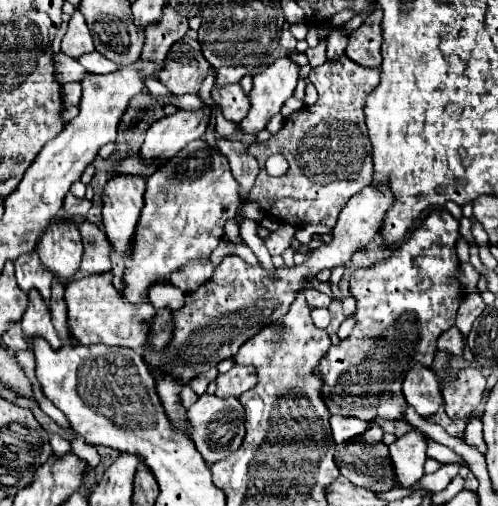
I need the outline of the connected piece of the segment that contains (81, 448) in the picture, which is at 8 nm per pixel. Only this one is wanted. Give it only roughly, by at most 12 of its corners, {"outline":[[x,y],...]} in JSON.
{"outline":[[83,438],[71,442],[73,454],[91,466],[101,462],[95,446]]}

